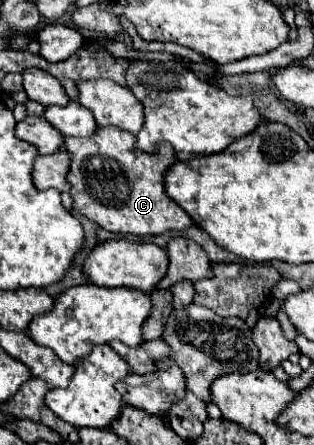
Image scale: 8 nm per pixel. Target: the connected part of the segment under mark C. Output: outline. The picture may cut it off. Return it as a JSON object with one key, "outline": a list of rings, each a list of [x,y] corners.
{"outline":[[[98,127],[92,137],[64,137],[64,151],[70,153],[70,171],[66,175],[72,185],[70,197],[74,199],[72,209],[88,217],[106,231],[132,233],[132,235],[162,235],[166,231],[184,231],[192,225],[190,215],[182,211],[166,193],[164,193],[164,173],[170,163],[176,161],[170,143],[158,143],[156,153],[144,153],[134,147],[134,135],[118,127]]]}

